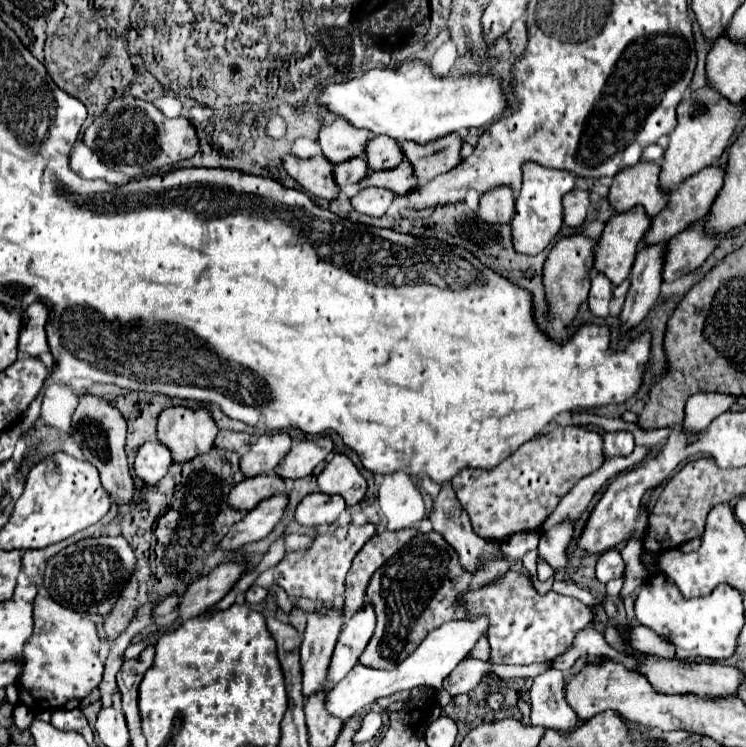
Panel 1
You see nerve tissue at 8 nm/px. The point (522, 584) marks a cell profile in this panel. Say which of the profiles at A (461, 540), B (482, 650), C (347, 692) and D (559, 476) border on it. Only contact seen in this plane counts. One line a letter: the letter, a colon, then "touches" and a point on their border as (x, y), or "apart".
A: apart
B: touches (490, 647)
C: touches (480, 614)
D: apart

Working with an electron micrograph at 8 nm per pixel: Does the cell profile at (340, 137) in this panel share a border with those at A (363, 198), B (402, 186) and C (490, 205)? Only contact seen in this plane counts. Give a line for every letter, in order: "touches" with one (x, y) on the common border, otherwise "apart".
A: apart
B: apart
C: apart

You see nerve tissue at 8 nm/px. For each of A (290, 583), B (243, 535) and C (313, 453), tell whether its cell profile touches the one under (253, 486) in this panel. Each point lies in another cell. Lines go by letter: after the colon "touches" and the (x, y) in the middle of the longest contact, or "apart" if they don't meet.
A: apart
B: touches (263, 499)
C: touches (282, 477)

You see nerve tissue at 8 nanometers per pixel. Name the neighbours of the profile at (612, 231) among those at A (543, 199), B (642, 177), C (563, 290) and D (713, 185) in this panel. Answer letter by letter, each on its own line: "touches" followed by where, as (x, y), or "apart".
A: apart
B: touches (635, 206)
C: touches (593, 253)
D: touches (646, 232)

